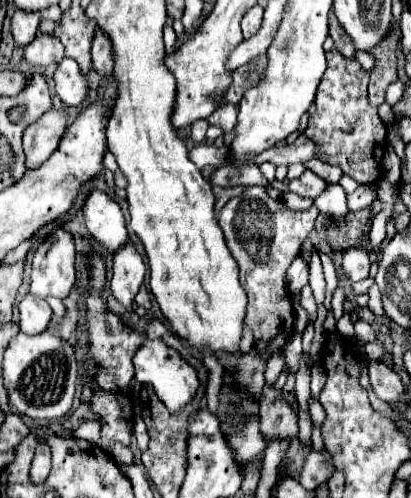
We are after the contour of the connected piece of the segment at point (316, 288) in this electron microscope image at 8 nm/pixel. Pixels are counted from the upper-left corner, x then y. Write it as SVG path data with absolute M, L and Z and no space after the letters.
M320 273L310 275L310 287L312 287L312 291L314 291L316 303L322 305L322 303L324 303L324 277L322 277Z

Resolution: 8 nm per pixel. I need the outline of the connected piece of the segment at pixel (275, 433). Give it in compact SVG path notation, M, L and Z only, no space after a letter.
M272 385L262 389L260 399L260 431L266 443L292 441L298 435L298 417Z

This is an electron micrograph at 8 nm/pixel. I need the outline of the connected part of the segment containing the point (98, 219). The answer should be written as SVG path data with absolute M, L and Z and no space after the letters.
M94 189L84 201L84 219L92 237L104 245L108 251L118 251L128 241L128 231L124 223L122 209L104 191Z

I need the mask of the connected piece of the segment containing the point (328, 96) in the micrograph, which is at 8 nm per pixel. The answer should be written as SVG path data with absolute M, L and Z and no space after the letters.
M338 49L326 53L328 67L316 91L316 113L310 115L304 135L320 143L322 155L328 155L328 163L338 165L346 175L358 179L358 183L376 183L380 179L386 125L378 117L378 109L368 101L369 73L352 57L346 59Z

